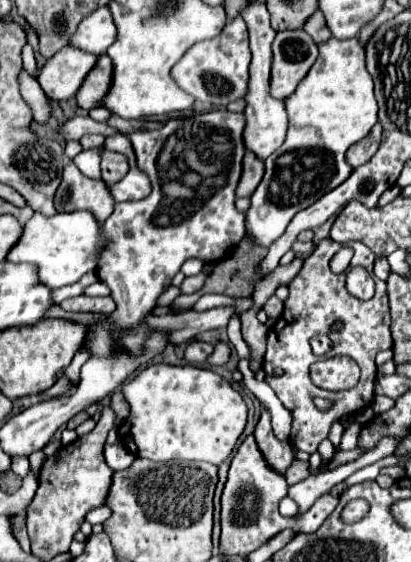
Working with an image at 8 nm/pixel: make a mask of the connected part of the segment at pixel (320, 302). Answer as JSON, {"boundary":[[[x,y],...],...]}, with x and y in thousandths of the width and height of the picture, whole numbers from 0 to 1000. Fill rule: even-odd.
{"boundary":[[[783,425],[764,450],[740,464],[740,475],[730,486],[715,493],[706,504],[706,528],[691,539],[691,557],[686,564],[667,575],[667,610],[662,610],[662,585],[657,585],[657,610],[642,632],[637,657],[647,660],[647,681],[667,692],[686,721],[710,735],[710,770],[706,785],[720,799],[764,806],[774,799],[774,788],[798,778],[798,767],[818,746],[832,738],[866,738],[881,724],[900,721],[910,710],[910,674],[915,674],[915,646],[910,635],[929,621],[954,621],[954,598],[949,582],[934,571],[949,571],[949,550],[944,521],[939,521],[939,504],[929,504],[920,493],[915,500],[915,525],[905,536],[876,536],[856,525],[847,525],[837,504],[827,504],[827,489],[808,486],[803,464],[822,450],[827,436],[808,425]],[[832,571],[856,571],[822,600],[813,600],[813,635],[818,632],[847,632],[856,635],[876,657],[876,678],[861,692],[852,696],[783,696],[769,692],[754,676],[752,657],[759,646],[774,639],[803,639],[808,621],[788,635],[769,635],[754,621],[754,600],[764,596],[798,596],[808,603],[808,578],[832,575]],[[681,653],[691,657],[686,671],[667,671],[662,657]],[[759,706],[788,706],[808,714],[808,724],[798,731],[769,728],[759,717]]]}

